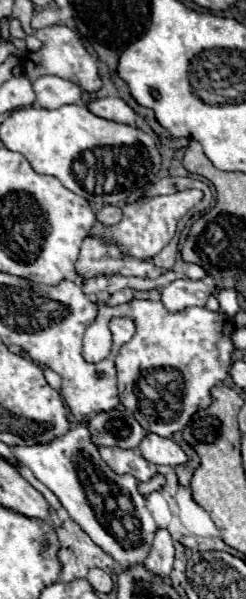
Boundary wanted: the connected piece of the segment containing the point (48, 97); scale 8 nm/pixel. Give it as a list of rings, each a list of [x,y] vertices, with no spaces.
[[[40,76],[34,82],[34,94],[42,108],[60,108],[64,104],[78,104],[82,100],[82,88],[58,76]]]

